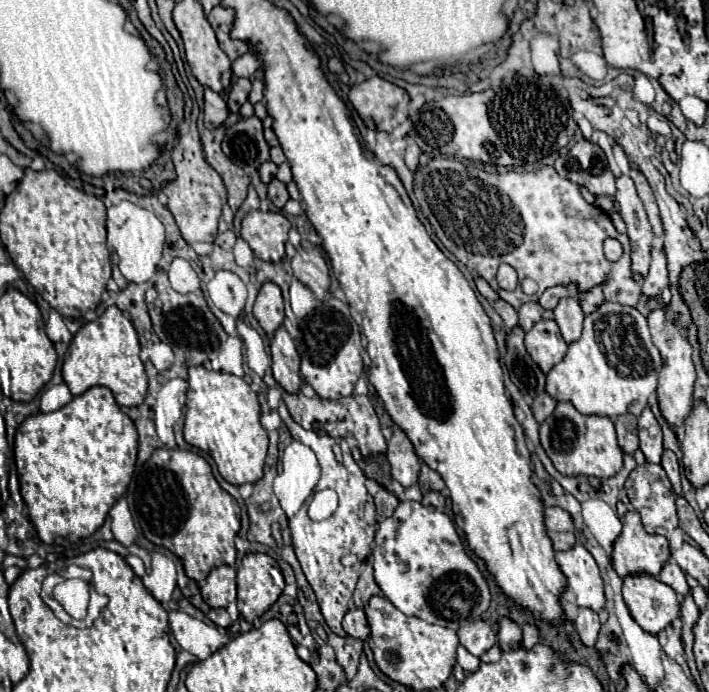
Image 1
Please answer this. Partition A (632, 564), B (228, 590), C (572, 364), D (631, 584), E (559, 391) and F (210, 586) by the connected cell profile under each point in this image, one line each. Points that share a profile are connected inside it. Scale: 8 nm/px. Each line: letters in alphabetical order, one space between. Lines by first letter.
A
B F
C E
D

